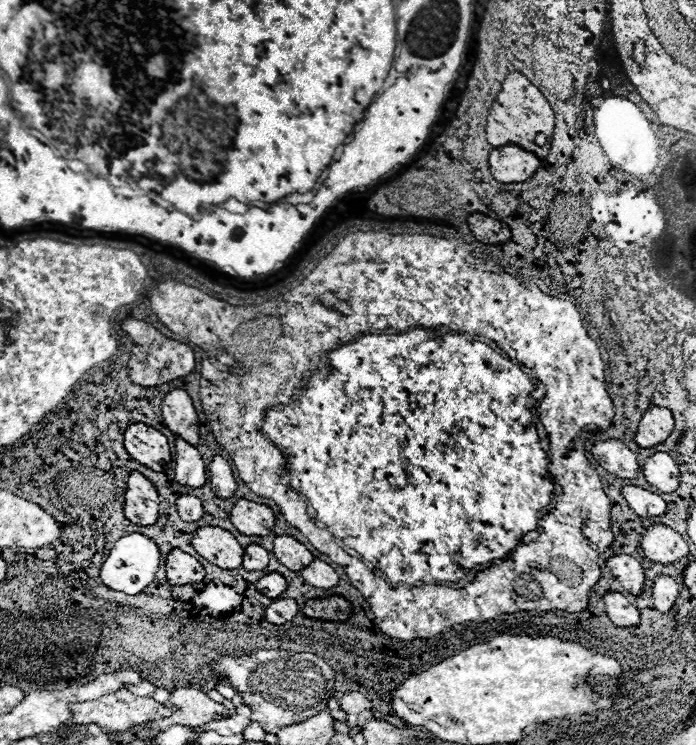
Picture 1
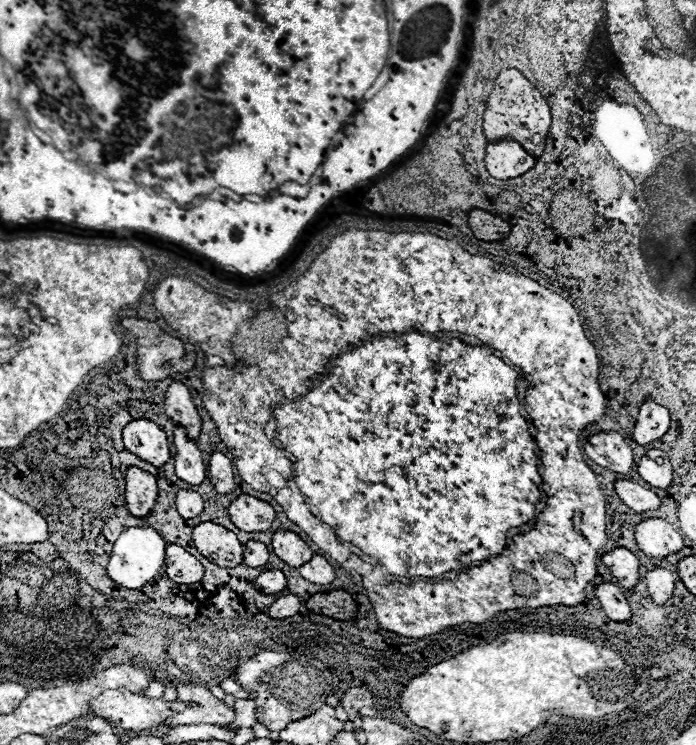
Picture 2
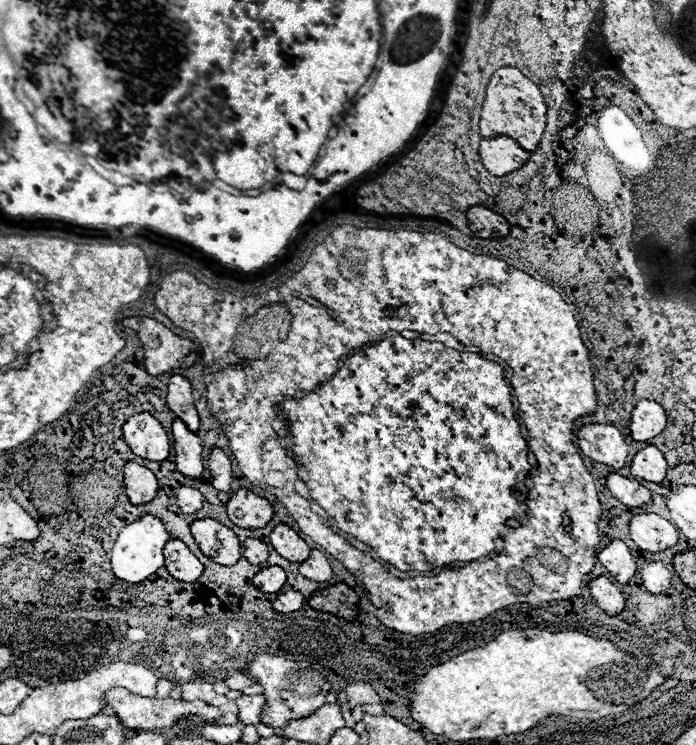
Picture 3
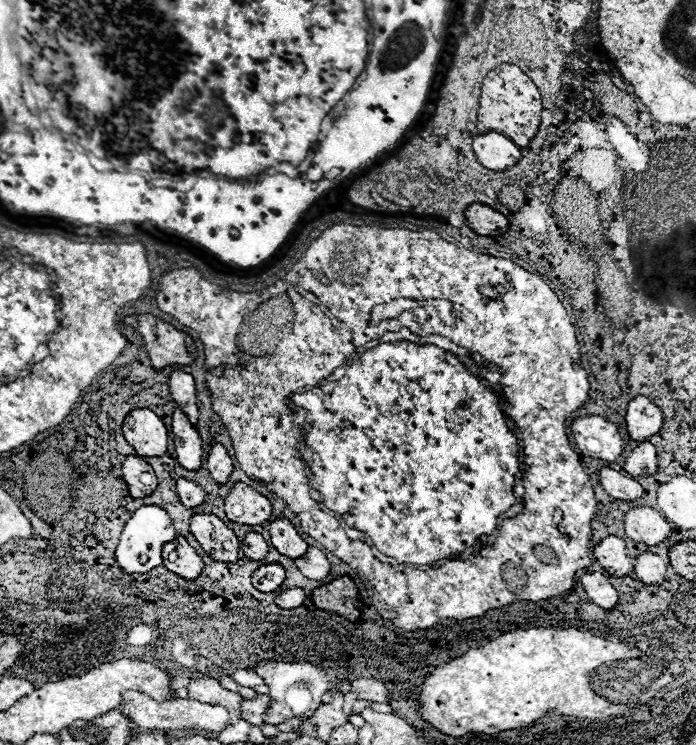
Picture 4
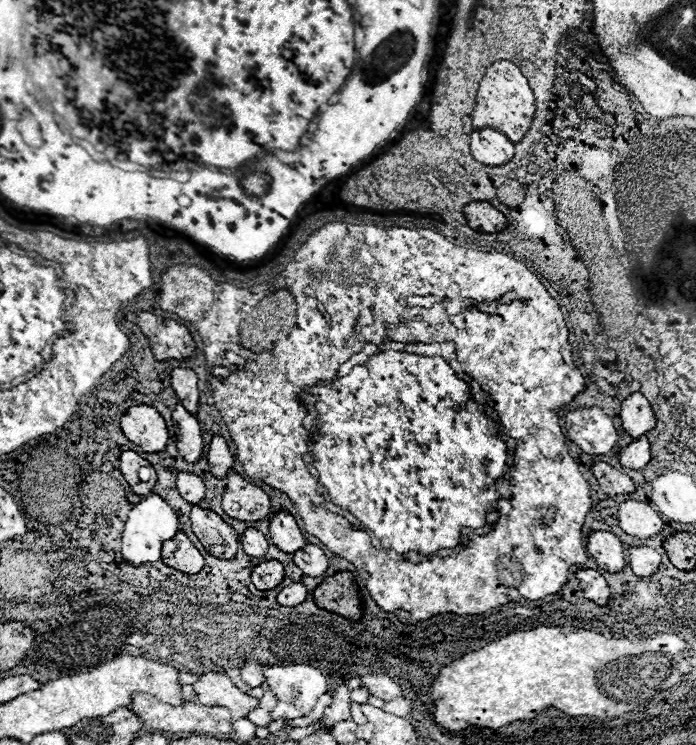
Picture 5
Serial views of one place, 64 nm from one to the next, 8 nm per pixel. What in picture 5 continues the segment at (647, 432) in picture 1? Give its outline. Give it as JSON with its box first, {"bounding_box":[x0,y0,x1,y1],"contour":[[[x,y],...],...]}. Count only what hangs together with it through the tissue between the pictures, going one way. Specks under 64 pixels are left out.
{"bounding_box":[620,392,656,438],"contour":[[[640,392],[630,394],[630,396],[622,402],[620,418],[622,418],[624,430],[626,430],[632,438],[640,438],[640,436],[644,436],[646,432],[650,432],[650,430],[656,428],[656,414],[654,414],[650,402],[648,402]]]}

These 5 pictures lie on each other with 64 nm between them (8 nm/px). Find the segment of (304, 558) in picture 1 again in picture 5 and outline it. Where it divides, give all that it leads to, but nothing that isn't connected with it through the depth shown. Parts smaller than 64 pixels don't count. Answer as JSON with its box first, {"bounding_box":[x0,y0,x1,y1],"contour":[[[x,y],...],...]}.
{"bounding_box":[270,510,306,554],"contour":[[[284,510],[278,512],[270,520],[270,538],[282,552],[288,552],[288,554],[294,554],[306,546],[306,540],[302,536],[296,520]]]}

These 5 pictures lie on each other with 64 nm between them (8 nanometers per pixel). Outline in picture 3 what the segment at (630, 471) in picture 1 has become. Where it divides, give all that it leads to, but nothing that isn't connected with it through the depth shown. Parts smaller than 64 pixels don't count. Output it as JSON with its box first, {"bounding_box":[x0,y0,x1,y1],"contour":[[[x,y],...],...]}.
{"bounding_box":[576,424,630,470],"contour":[[[584,424],[576,436],[582,454],[594,462],[612,466],[616,470],[630,464],[630,450],[618,428],[604,424]]]}

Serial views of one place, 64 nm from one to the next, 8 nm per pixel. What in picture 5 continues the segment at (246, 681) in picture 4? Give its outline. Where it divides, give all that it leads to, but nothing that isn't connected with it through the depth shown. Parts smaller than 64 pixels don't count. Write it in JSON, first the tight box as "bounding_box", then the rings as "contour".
{"bounding_box":[242,664,264,688],"contour":[[[246,664],[244,668],[242,668],[242,680],[248,684],[248,686],[252,686],[252,688],[256,688],[256,686],[262,686],[262,682],[264,682],[264,674],[262,674],[262,668],[264,666],[260,666],[260,664]]]}

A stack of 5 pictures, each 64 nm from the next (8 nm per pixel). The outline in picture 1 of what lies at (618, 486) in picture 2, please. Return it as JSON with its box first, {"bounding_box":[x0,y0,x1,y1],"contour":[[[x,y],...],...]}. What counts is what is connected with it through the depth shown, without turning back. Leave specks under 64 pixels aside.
{"bounding_box":[622,486,668,516],"contour":[[[624,486],[622,494],[628,502],[628,506],[640,516],[662,516],[668,510],[668,504],[654,492],[648,492],[640,486]]]}

